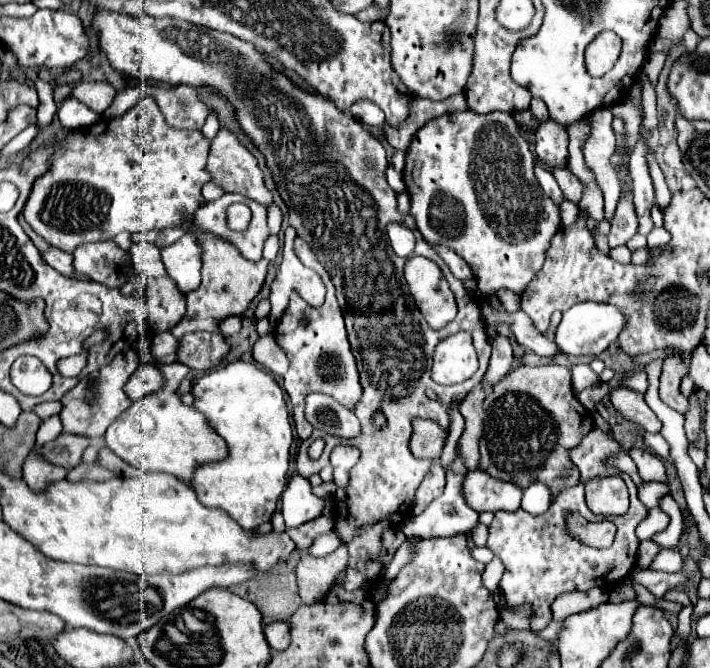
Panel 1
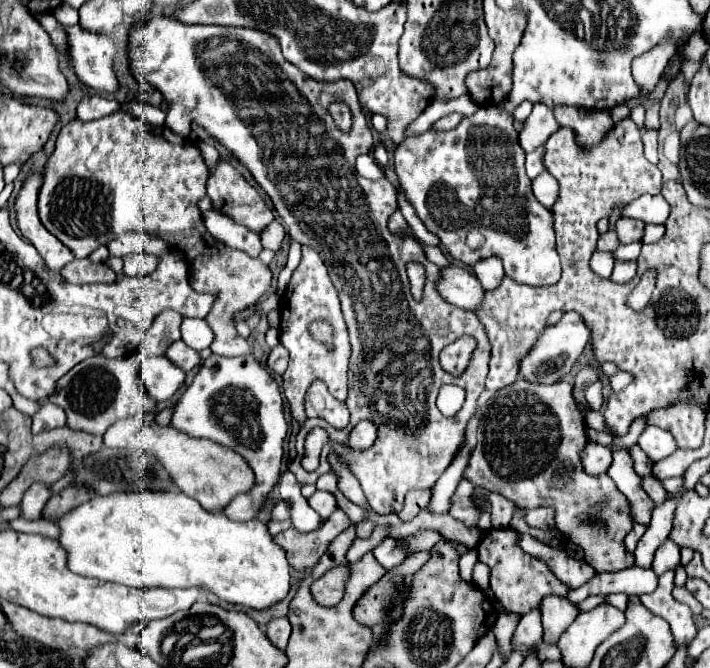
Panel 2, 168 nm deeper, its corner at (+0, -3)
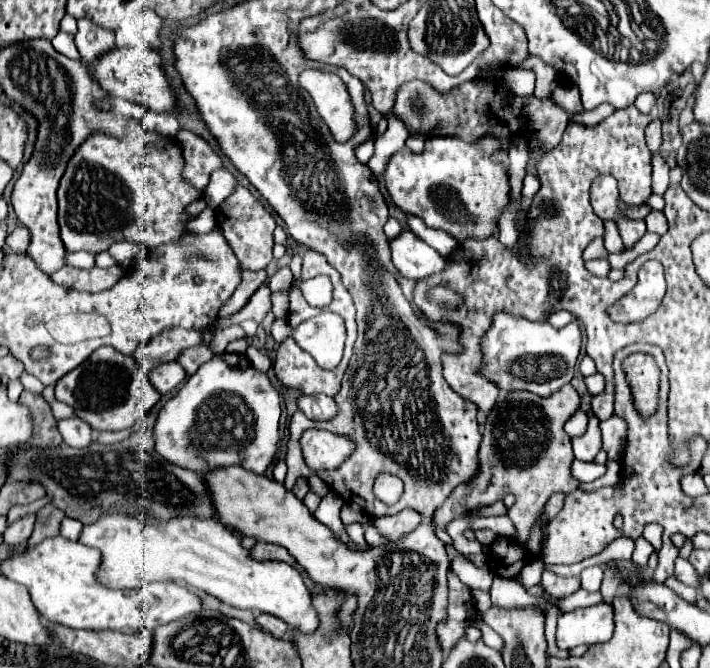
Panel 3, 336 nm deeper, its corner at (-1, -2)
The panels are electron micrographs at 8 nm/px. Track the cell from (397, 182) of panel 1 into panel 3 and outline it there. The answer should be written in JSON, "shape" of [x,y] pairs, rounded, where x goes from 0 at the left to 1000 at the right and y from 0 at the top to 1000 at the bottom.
{"shape":[[[524,208],[501,220],[501,235],[504,235],[507,244],[518,244],[524,232],[527,232],[527,211]]]}

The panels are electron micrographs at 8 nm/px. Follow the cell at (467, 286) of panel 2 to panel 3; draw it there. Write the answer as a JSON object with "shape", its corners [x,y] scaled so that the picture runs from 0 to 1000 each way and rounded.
{"shape":[[[569,346],[558,358],[549,361],[552,394],[569,415],[600,418],[611,409],[623,409],[628,403],[628,388],[600,367],[580,346]]]}

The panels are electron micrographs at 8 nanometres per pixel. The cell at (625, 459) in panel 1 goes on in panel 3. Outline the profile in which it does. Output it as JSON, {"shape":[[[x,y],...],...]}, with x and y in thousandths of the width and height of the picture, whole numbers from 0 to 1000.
{"shape":[[[831,624],[828,630],[828,645],[820,654],[806,657],[808,681],[817,690],[837,690],[842,675],[848,672],[848,651],[845,651],[845,630],[839,624]]]}

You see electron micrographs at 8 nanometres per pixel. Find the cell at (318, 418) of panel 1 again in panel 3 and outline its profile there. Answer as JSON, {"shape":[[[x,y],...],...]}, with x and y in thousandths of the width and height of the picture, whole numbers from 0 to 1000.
{"shape":[[[423,591],[420,609],[439,630],[462,630],[465,624],[476,621],[473,600],[459,591]]]}

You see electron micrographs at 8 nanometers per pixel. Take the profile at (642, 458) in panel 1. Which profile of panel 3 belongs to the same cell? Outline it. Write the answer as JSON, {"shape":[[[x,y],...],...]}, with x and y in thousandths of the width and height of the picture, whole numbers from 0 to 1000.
{"shape":[[[811,615],[808,624],[794,636],[794,645],[803,654],[817,654],[825,648],[825,633],[828,633],[828,627],[820,627],[820,615]]]}

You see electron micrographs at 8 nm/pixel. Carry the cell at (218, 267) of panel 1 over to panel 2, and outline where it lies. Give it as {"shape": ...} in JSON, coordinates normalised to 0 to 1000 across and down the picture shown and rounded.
{"shape":[[[162,168],[139,180],[114,183],[100,180],[89,189],[75,234],[66,240],[63,266],[55,290],[55,320],[61,338],[80,353],[106,386],[123,386],[139,368],[148,368],[159,359],[159,353],[170,353],[176,347],[199,347],[207,353],[221,353],[232,359],[244,374],[252,374],[266,386],[266,422],[277,437],[306,440],[306,452],[289,476],[303,497],[303,509],[297,515],[300,530],[308,533],[339,533],[354,530],[354,515],[339,506],[331,494],[328,473],[351,458],[356,458],[382,428],[382,404],[365,386],[354,386],[345,377],[323,374],[314,362],[303,362],[303,356],[289,344],[283,332],[283,317],[277,302],[289,293],[289,272],[294,266],[294,251],[286,243],[283,225],[266,210],[246,201],[238,192],[210,189],[210,183],[199,183],[199,177],[187,177],[182,168]]]}

